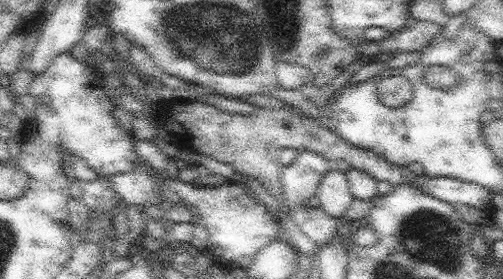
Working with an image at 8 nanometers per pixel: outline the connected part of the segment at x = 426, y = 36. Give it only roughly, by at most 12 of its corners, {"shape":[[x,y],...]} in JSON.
{"shape":[[411,21],[395,35],[398,53],[424,50],[438,23]]}

